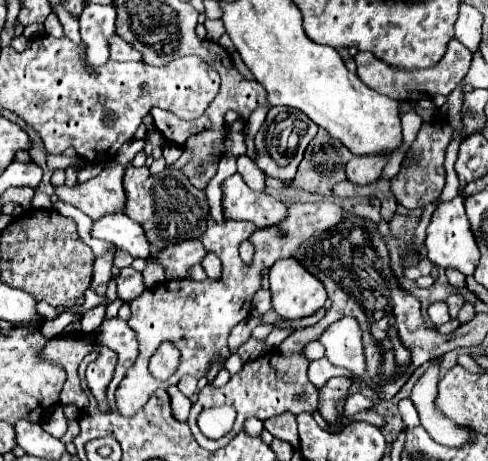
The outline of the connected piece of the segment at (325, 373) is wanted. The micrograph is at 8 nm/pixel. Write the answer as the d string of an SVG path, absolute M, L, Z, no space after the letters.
M322 357L322 359L318 359L318 361L312 361L312 363L309 363L308 378L313 385L318 387L318 389L320 389L320 387L322 387L322 385L324 385L324 383L330 379L330 377L338 377L338 375L342 375L342 377L348 377L348 379L352 381L349 394L344 399L340 400L337 406L337 410L341 415L344 411L344 405L347 398L350 395L359 392L357 379L352 373L350 373L350 371L346 371L346 369L340 369L340 367L334 367L334 365L330 365L326 357Z

